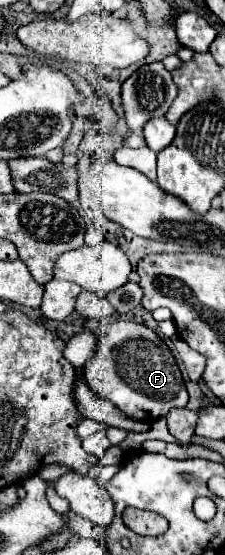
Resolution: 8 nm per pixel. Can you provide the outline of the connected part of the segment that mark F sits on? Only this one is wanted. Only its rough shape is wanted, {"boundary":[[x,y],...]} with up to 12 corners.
{"boundary":[[102,325],[82,367],[94,393],[144,423],[186,407],[168,345]]}

